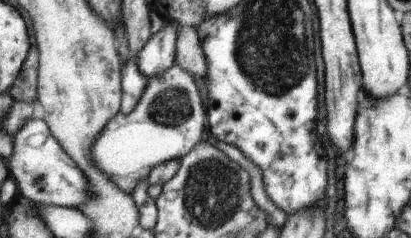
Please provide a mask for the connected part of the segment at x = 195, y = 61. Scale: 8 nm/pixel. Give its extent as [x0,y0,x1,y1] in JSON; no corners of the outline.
[177,25,207,80]

